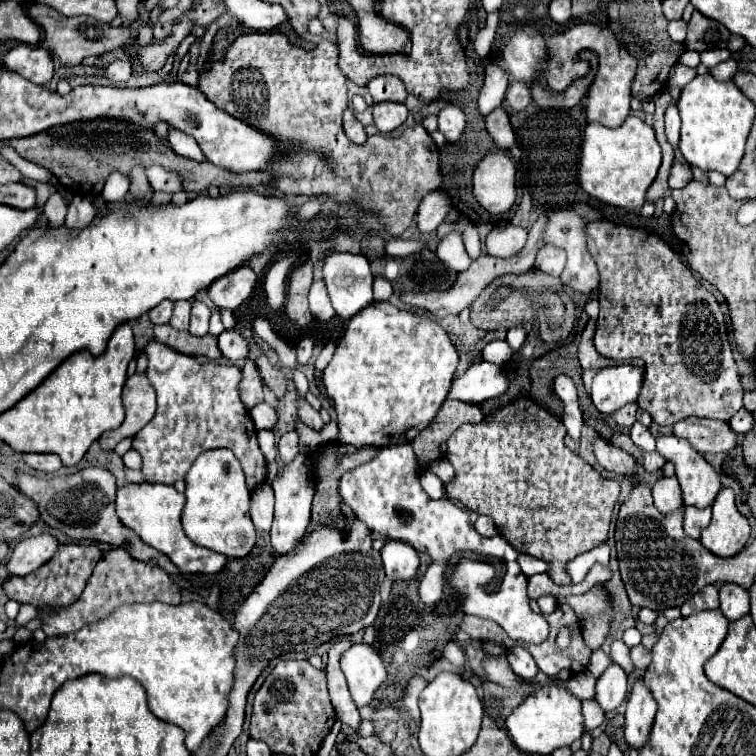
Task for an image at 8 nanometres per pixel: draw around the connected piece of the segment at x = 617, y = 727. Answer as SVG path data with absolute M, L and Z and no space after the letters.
M615 713L607 719L607 729L605 733L611 737L611 741L621 749L621 751L627 751L627 743L625 743L625 737L623 737L623 715L621 713Z

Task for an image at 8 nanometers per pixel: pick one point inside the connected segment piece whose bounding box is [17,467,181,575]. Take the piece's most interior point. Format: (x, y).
(89, 513)

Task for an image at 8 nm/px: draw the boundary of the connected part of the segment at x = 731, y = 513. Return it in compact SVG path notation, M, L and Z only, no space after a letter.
M721 489L711 507L713 519L701 533L701 543L717 557L733 557L749 541L749 521L737 511L731 489Z

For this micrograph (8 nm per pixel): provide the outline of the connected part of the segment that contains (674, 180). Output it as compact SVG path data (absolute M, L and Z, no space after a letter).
M673 163L671 167L671 175L669 175L669 187L671 189L679 189L685 187L689 181L693 181L693 171L689 163Z

